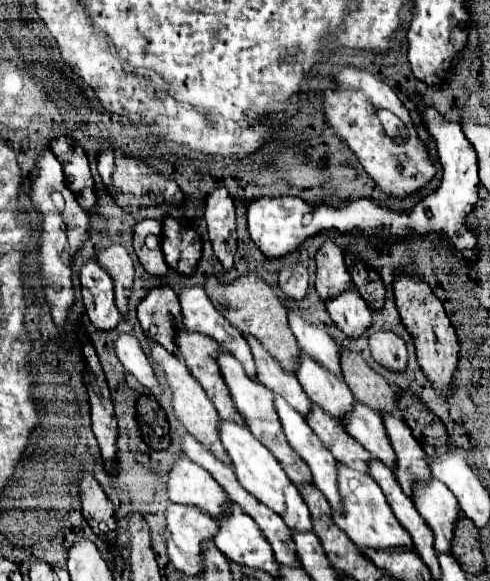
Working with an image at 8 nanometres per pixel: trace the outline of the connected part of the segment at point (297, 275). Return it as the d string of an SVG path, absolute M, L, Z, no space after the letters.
M293 264L279 274L279 288L289 300L295 302L303 300L307 294L307 284L309 284L309 276L303 264Z

